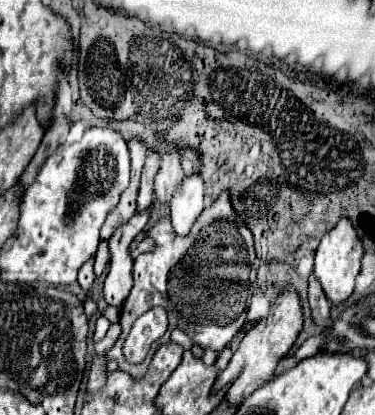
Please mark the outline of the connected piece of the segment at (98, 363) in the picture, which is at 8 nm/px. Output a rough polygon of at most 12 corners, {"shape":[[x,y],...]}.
{"shape":[[96,355],[88,369],[88,391],[106,381],[106,357]]}

